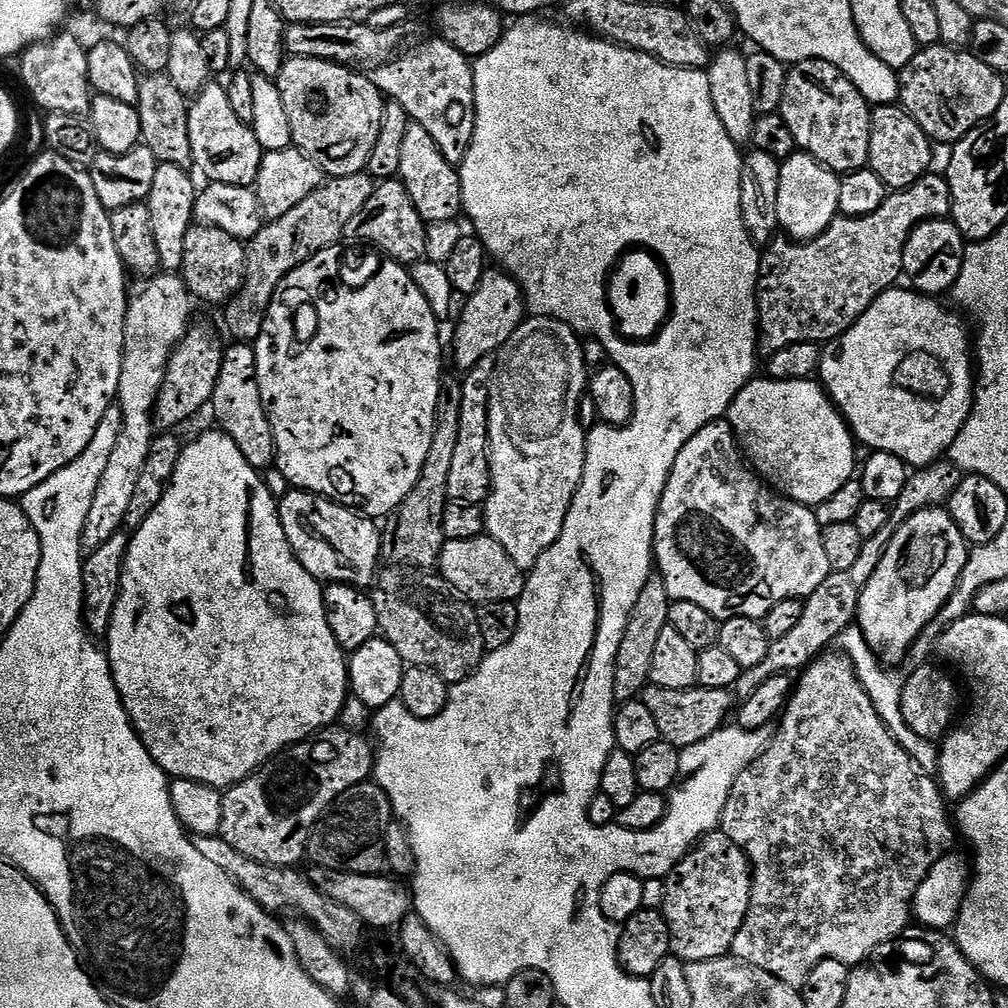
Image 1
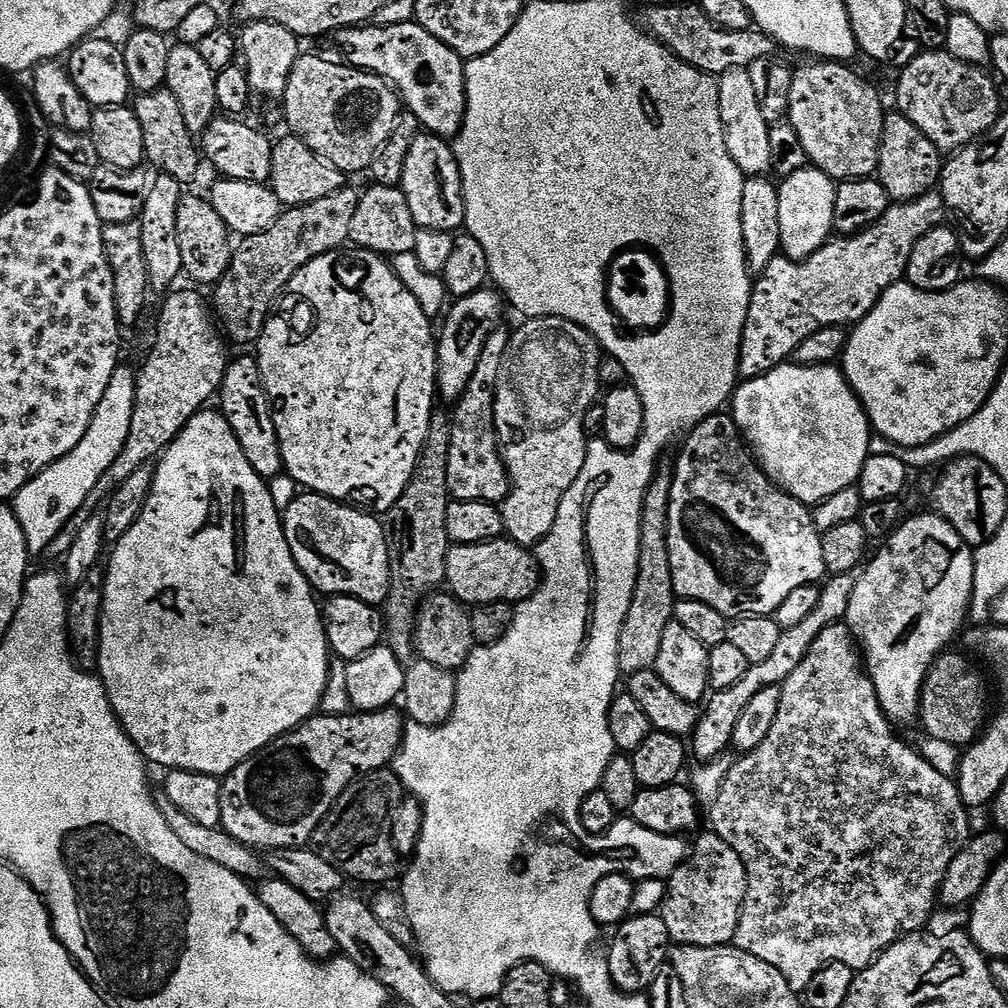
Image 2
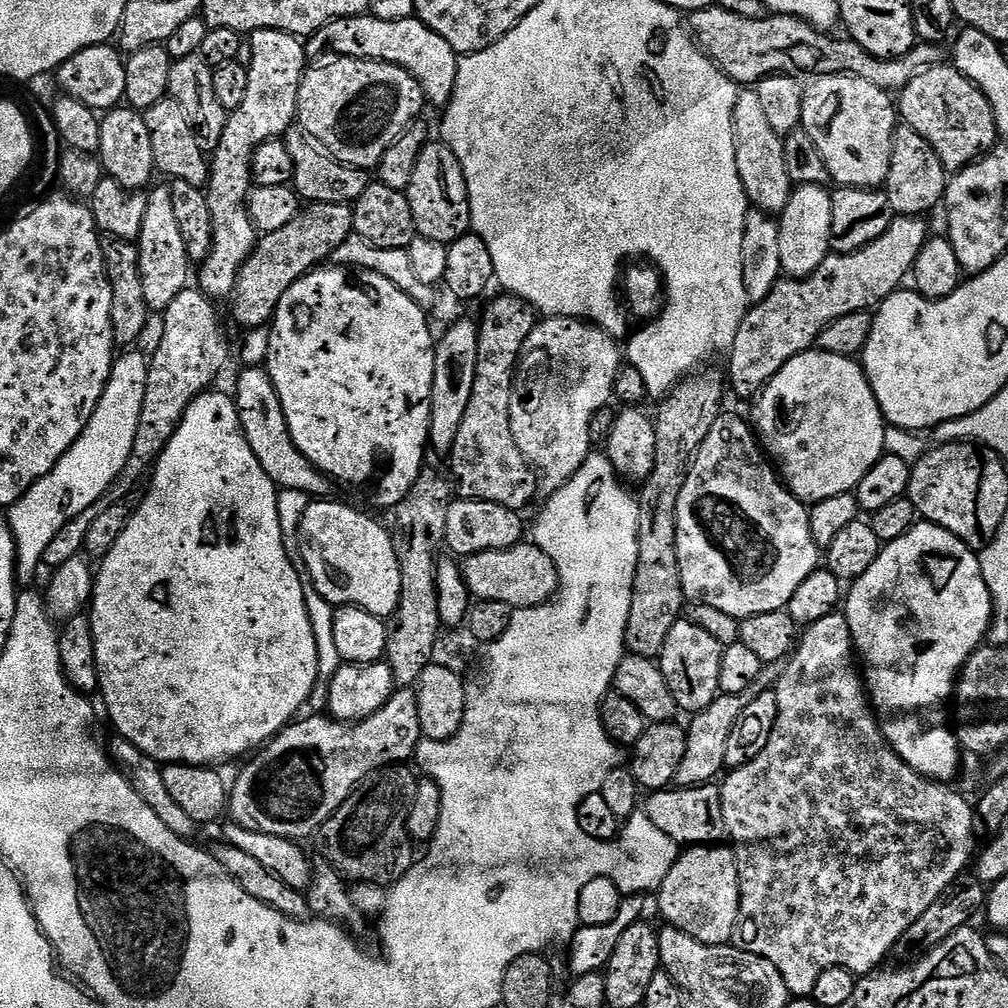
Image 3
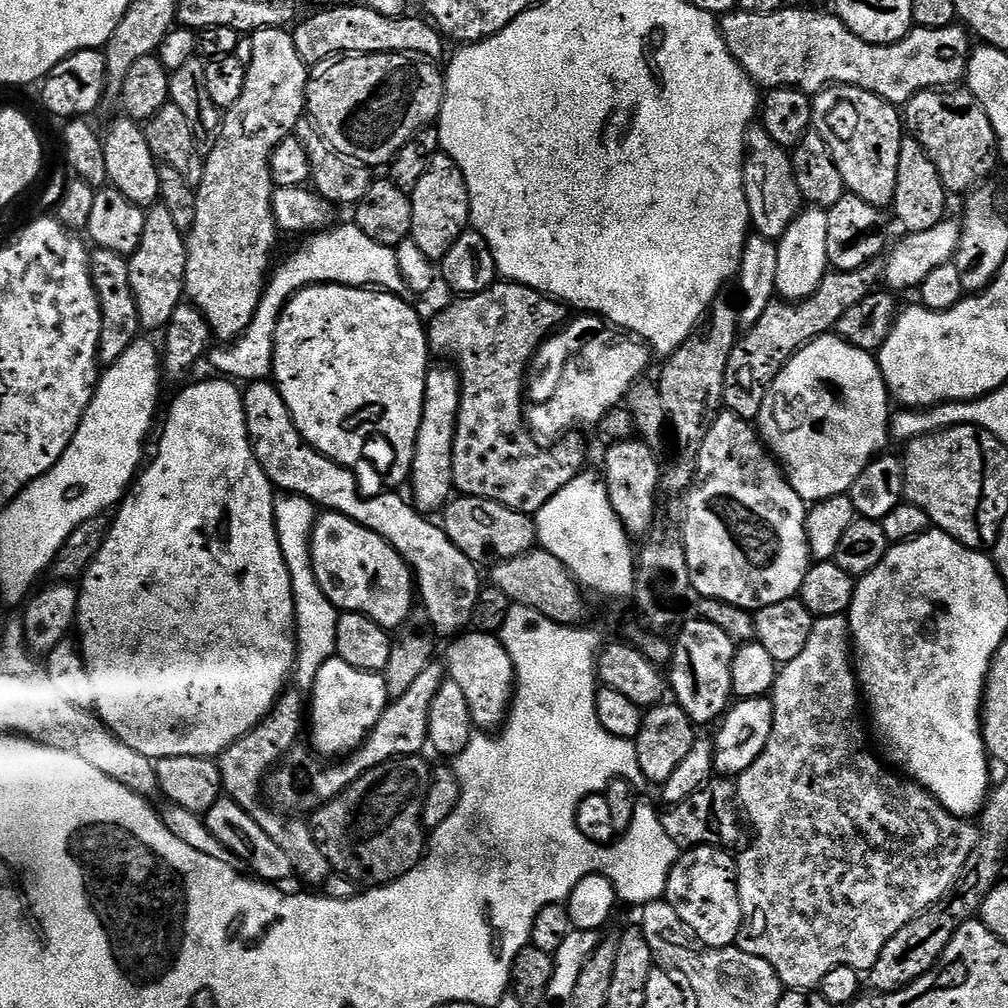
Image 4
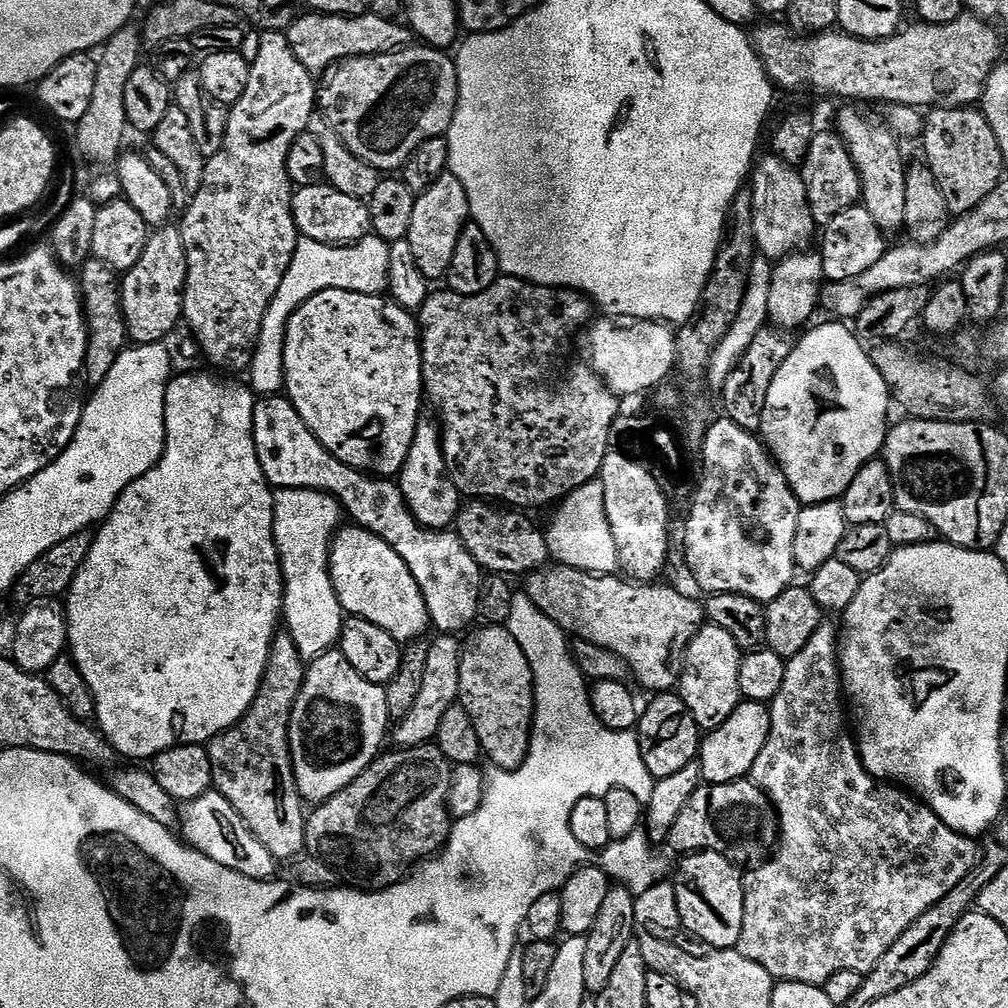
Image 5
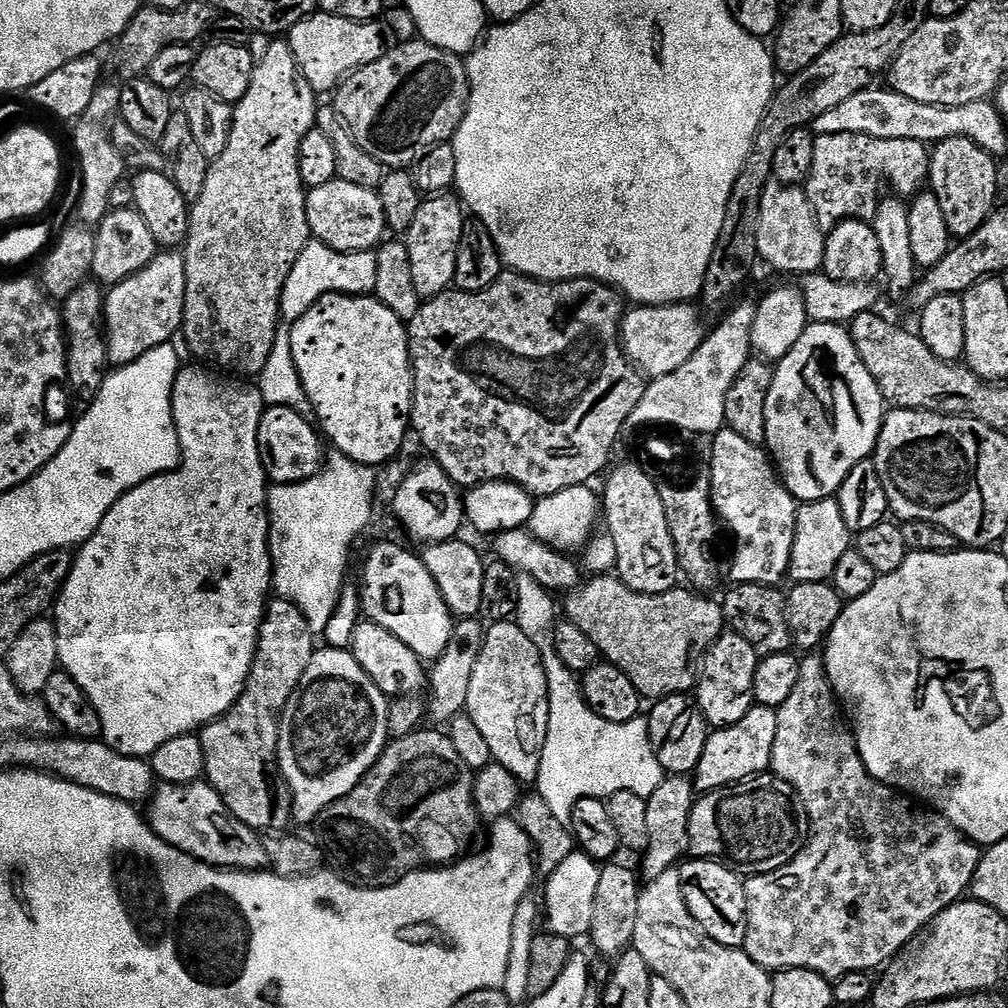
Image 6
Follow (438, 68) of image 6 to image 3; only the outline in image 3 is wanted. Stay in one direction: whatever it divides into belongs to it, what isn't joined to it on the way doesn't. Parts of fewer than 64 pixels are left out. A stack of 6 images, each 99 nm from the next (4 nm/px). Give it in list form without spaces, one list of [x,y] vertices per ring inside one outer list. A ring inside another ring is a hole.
[[[342,56],[332,58],[329,64],[321,68],[309,67],[305,71],[298,90],[296,120],[299,127],[318,138],[318,142],[322,142],[322,146],[326,146],[328,153],[338,162],[349,164],[351,168],[372,170],[380,163],[382,154],[386,154],[392,143],[423,113],[420,112],[423,108],[426,108],[426,101],[422,86],[397,64]]]

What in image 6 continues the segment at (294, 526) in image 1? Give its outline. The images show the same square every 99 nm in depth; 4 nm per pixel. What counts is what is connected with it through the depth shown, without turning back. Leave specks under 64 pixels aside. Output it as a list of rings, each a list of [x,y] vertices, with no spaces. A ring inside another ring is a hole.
[[[376,544],[368,552],[364,560],[364,577],[358,583],[359,607],[367,619],[374,621],[378,626],[390,630],[394,638],[402,638],[414,654],[418,654],[425,662],[435,662],[440,657],[442,650],[446,650],[446,642],[450,642],[450,634],[454,617],[452,611],[446,606],[446,602],[440,593],[440,587],[430,578],[430,572],[426,570],[423,559],[396,544]]]

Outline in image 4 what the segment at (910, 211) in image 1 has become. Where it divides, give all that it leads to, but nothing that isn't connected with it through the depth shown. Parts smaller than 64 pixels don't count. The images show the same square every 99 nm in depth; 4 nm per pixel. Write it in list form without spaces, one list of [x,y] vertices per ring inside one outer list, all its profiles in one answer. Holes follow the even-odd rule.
[[[876,262],[853,272],[832,270],[825,276],[818,290],[810,294],[810,298],[799,302],[774,302],[766,306],[762,318],[758,318],[758,322],[754,322],[754,326],[737,339],[726,362],[724,408],[743,420],[755,421],[760,415],[762,402],[774,378],[778,378],[778,374],[790,362],[790,358],[794,358],[794,354],[801,352],[811,340],[829,335],[835,329],[838,318],[842,318],[842,314],[846,314],[850,306],[858,306],[862,298],[877,291],[881,280],[882,268]]]

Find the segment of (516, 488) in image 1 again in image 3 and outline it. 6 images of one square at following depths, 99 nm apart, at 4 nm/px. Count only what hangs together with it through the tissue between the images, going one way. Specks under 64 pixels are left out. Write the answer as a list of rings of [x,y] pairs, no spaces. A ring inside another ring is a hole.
[[[550,316],[541,319],[534,331],[526,338],[524,343],[524,351],[520,353],[520,363],[516,366],[516,380],[522,382],[526,376],[528,366],[534,358],[542,358],[543,362],[548,364],[548,380],[544,380],[540,384],[540,392],[536,398],[534,408],[529,411],[524,408],[524,402],[520,399],[520,396],[513,398],[510,402],[510,430],[514,434],[514,442],[518,446],[518,450],[522,450],[522,454],[526,457],[529,464],[532,466],[533,472],[536,473],[536,479],[538,481],[538,488],[541,493],[551,494],[559,490],[568,479],[574,475],[577,470],[583,466],[592,448],[592,419],[603,410],[608,404],[608,399],[612,396],[612,391],[616,388],[616,375],[620,372],[620,360],[622,364],[622,348],[619,343],[614,339],[611,332],[604,331],[603,328],[597,328],[595,324],[591,322],[585,322],[576,319],[575,316]]]

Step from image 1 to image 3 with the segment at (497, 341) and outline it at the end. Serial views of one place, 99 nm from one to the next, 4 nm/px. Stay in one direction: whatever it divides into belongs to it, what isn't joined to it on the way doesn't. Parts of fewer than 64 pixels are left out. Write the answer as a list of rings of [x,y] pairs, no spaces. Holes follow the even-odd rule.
[[[475,319],[460,320],[445,330],[444,337],[436,340],[428,443],[431,451],[436,451],[440,456],[447,457],[451,453],[454,438],[458,438],[458,429],[462,427],[466,406],[470,406],[470,394],[474,394],[479,332]]]

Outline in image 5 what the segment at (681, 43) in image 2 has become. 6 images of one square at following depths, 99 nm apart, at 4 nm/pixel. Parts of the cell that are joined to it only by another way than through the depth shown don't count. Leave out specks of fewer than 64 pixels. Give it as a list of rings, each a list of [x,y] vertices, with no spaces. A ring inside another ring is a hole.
[[[971,14],[954,18],[954,22],[946,22],[946,26],[916,22],[913,28],[905,27],[897,31],[895,36],[887,36],[884,40],[859,40],[843,30],[797,34],[780,22],[764,23],[768,24],[762,25],[756,33],[753,31],[750,39],[760,55],[760,61],[764,63],[768,79],[777,89],[812,87],[820,92],[829,92],[832,96],[841,96],[844,102],[881,100],[884,106],[905,104],[921,110],[966,108],[975,105],[983,97],[988,75],[1002,60],[1001,33],[989,21]]]

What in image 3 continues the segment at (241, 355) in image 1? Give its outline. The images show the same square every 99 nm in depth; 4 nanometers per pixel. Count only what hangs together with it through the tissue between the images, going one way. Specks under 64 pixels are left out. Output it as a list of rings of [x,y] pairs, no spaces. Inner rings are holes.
[[[248,366],[243,370],[245,372],[236,380],[234,399],[244,437],[246,442],[250,442],[250,450],[254,450],[254,458],[258,458],[258,466],[266,470],[277,489],[298,490],[310,498],[327,497],[330,481],[302,455],[298,446],[294,446],[278,390],[274,390],[274,382],[268,377],[267,371],[260,366]]]

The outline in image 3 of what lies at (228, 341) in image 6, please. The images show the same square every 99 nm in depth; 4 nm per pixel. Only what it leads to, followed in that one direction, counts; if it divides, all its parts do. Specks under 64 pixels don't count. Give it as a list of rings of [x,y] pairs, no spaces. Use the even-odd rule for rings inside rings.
[[[258,30],[251,33],[246,44],[246,67],[250,83],[246,85],[246,99],[238,110],[230,113],[226,122],[226,130],[222,130],[222,142],[218,142],[218,150],[211,153],[210,167],[208,170],[208,183],[206,195],[210,206],[210,218],[214,226],[210,254],[205,260],[199,261],[200,283],[198,288],[213,301],[231,297],[234,286],[238,282],[238,274],[246,262],[246,258],[252,252],[258,239],[258,229],[252,223],[252,217],[248,214],[246,197],[254,187],[252,179],[252,156],[268,140],[283,137],[289,128],[293,127],[296,120],[296,106],[298,104],[298,90],[306,71],[306,48],[301,37],[291,36],[278,30]]]

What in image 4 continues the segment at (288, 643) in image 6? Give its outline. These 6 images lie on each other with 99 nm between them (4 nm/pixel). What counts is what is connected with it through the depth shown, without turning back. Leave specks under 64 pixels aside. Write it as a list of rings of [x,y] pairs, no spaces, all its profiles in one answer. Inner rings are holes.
[[[296,690],[285,691],[268,717],[258,726],[254,726],[254,730],[238,738],[238,742],[234,742],[218,757],[218,763],[223,795],[242,806],[242,810],[249,812],[254,822],[258,822],[258,826],[266,830],[267,836],[286,854],[286,858],[290,858],[293,873],[297,877],[301,876],[308,884],[322,886],[329,878],[330,869],[326,862],[326,854],[322,854],[322,850],[318,850],[318,842],[314,842],[311,827],[303,819],[285,816],[284,813],[266,806],[264,797],[268,777],[276,771],[280,761],[297,747],[299,740],[296,739],[300,736],[300,727],[303,724],[305,727],[305,697]]]

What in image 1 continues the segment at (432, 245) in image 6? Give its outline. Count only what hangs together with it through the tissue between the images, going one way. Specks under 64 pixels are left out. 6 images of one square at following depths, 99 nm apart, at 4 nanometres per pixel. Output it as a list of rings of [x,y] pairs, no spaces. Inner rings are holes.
[[[409,123],[406,139],[402,142],[402,166],[398,179],[406,186],[410,202],[414,202],[414,210],[418,210],[425,224],[455,220],[463,213],[464,191],[457,165],[446,162],[434,138],[430,138],[422,126],[414,123]]]

